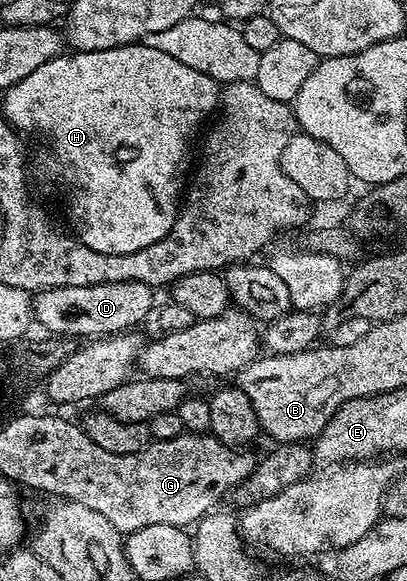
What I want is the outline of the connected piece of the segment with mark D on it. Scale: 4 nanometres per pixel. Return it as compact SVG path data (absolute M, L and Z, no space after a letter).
M140 282L93 284L85 288L49 288L40 290L33 298L33 318L55 336L76 334L79 340L90 340L109 334L134 331L152 317L156 309L156 291Z

